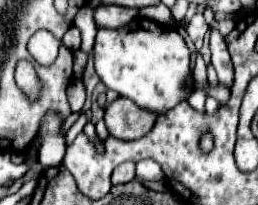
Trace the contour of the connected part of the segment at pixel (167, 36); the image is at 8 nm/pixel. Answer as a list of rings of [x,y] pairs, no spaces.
[[[136,16],[136,20],[116,30],[98,28],[92,56],[100,80],[110,90],[130,98],[148,112],[164,114],[172,110],[172,106],[188,100],[192,94],[192,88],[188,86],[192,80],[190,50],[184,38],[178,30],[164,28],[148,18]]]

